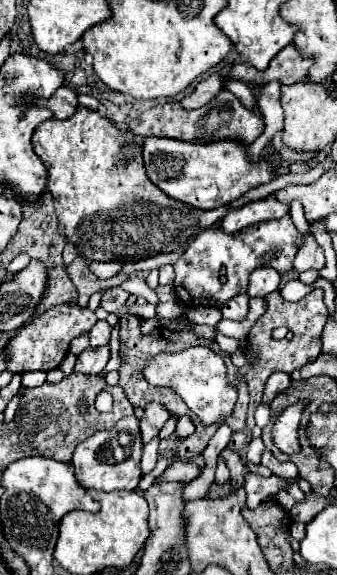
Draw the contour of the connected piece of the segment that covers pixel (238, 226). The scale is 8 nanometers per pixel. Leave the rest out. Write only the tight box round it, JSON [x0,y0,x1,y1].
[220,195,288,233]

